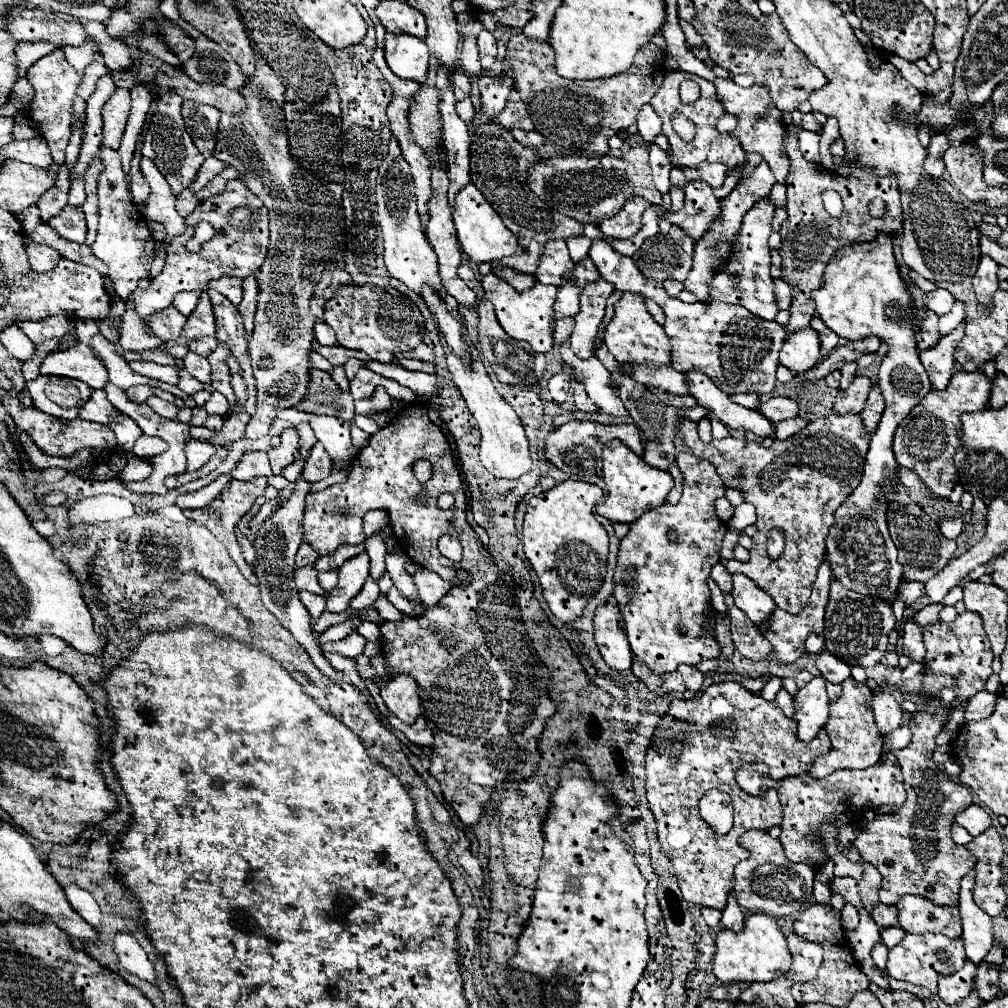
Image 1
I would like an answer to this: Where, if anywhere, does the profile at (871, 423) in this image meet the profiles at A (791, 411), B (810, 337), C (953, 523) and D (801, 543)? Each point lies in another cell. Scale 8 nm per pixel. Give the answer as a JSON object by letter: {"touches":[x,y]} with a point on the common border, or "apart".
{"A":"apart","B":"apart","C":"apart","D":{"touches":[864,426]}}

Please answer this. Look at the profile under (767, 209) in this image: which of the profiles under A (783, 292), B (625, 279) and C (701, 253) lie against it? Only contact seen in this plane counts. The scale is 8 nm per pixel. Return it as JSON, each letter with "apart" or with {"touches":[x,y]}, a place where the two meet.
{"A":{"touches":[774,295]},"B":{"touches":[743,307]},"C":{"touches":[733,246]}}

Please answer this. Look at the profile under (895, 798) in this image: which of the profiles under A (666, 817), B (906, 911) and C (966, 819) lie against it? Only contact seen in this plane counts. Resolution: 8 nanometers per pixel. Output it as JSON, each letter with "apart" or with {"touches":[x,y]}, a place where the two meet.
{"A":{"touches":[782,805]},"B":"apart","C":"apart"}

